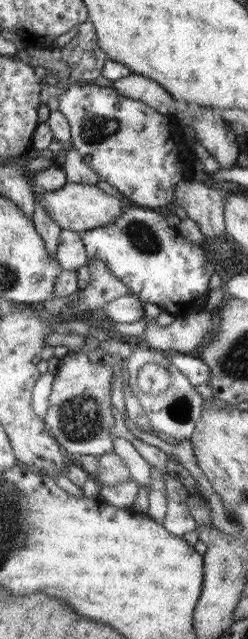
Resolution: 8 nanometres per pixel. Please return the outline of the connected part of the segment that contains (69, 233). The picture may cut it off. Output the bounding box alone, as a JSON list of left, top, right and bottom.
[56,229,88,271]

